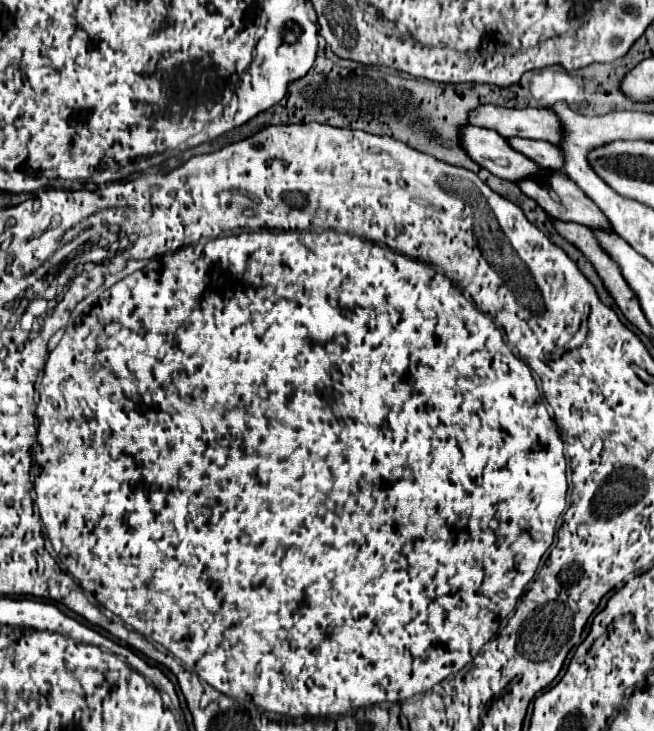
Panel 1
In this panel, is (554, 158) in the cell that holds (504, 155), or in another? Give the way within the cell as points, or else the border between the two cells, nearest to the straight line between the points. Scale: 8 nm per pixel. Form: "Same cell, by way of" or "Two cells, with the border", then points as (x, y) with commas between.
Two cells, with the border (507, 139), (507, 143), (514, 150), (518, 150), (525, 157), (531, 158), (531, 161), (538, 162), (540, 166), (550, 170)

